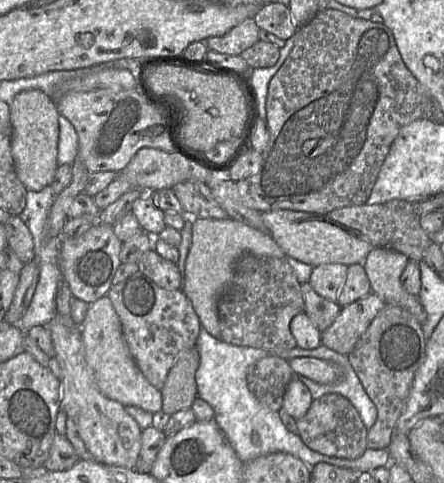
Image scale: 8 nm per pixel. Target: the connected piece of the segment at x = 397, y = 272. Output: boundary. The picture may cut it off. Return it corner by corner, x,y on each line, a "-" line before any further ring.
374,247
362,262
362,266
370,281
371,292
379,296
385,303
397,305
409,311
421,324
426,320
426,313
417,296
409,294
402,286
400,277
409,258
393,249

